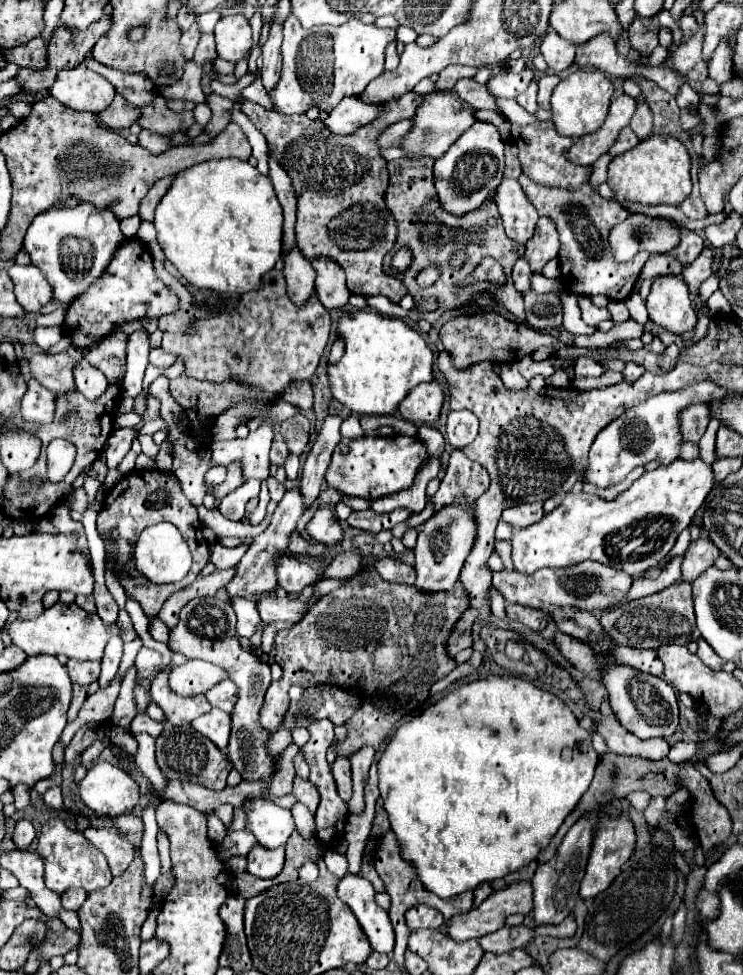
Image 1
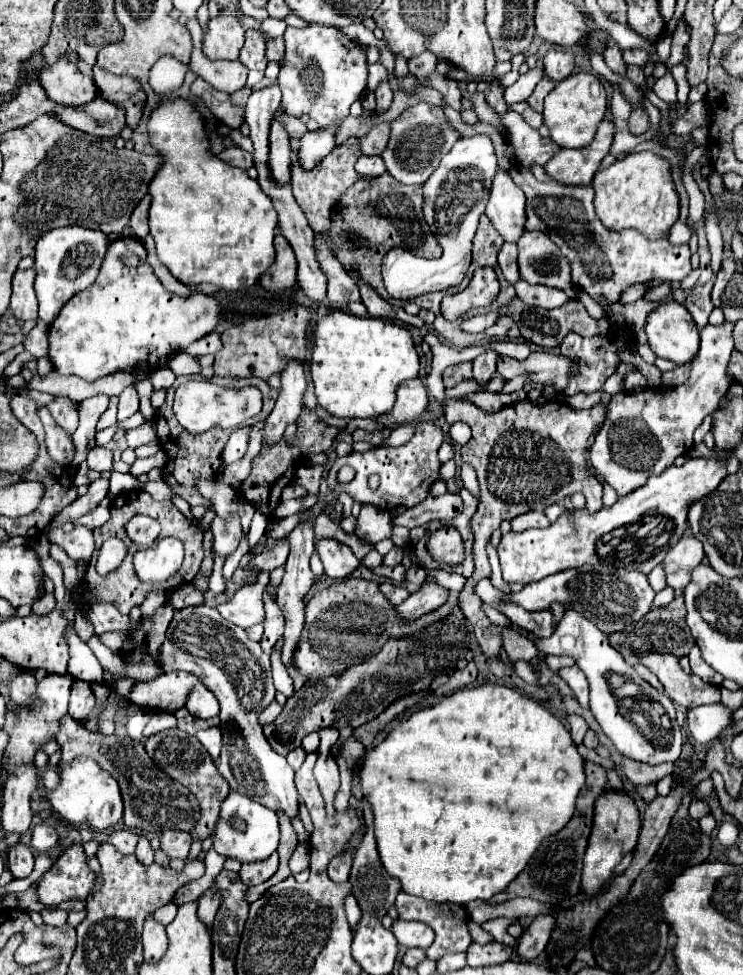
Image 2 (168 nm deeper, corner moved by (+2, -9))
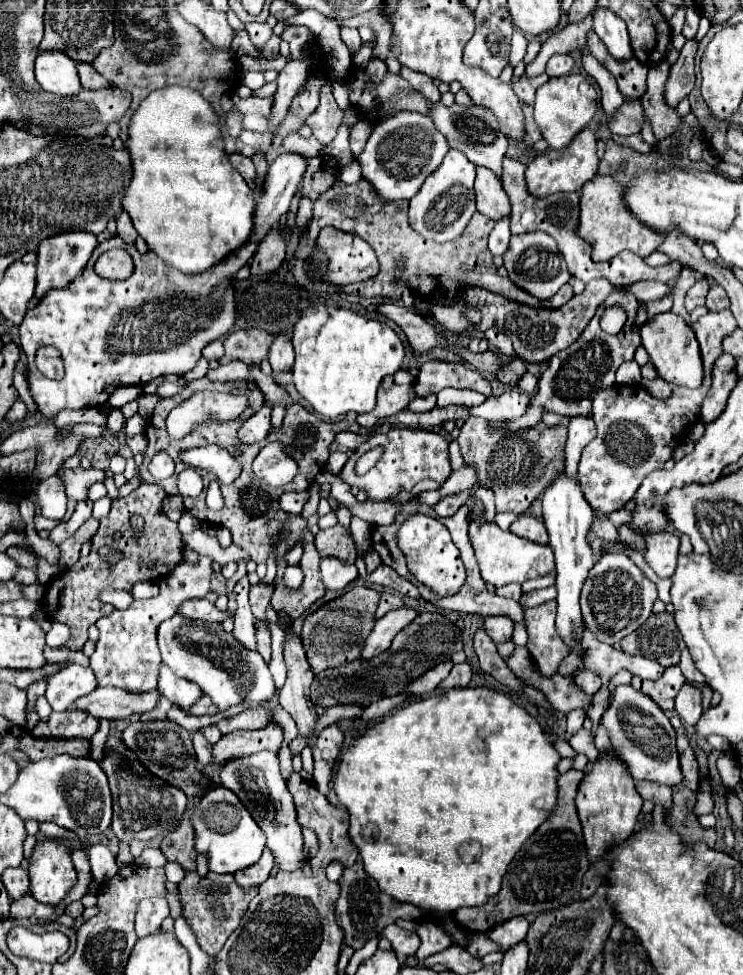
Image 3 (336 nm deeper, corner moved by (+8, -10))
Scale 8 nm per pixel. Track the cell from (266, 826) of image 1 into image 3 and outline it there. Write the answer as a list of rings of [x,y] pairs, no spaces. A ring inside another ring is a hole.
[[[226,786],[210,788],[202,794],[196,810],[190,818],[194,828],[194,848],[196,854],[204,854],[208,860],[208,870],[216,874],[234,874],[260,860],[266,846],[264,832],[256,826],[254,818],[244,810],[238,796]]]

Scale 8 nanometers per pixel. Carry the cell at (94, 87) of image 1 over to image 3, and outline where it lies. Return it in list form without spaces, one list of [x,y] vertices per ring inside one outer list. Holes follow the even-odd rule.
[[[46,50],[38,54],[36,80],[46,92],[60,94],[60,96],[78,94],[82,88],[76,62],[60,50]]]

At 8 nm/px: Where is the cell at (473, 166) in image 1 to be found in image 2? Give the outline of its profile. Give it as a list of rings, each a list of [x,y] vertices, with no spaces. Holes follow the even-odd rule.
[[[474,135],[468,139],[462,137],[456,141],[450,153],[442,157],[440,167],[424,185],[424,219],[436,233],[444,255],[440,259],[425,260],[401,247],[391,249],[382,259],[382,277],[390,297],[412,301],[422,293],[444,291],[462,283],[472,261],[470,251],[472,237],[478,227],[478,217],[486,209],[496,171],[498,159],[488,135]]]

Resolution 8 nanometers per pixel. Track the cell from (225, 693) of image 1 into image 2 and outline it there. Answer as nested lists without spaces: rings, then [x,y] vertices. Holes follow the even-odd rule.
[[[198,685],[198,689],[194,689],[194,693],[190,693],[190,701],[186,701],[186,709],[190,709],[190,713],[194,713],[196,717],[202,717],[202,719],[210,719],[220,713],[218,699],[204,685]]]

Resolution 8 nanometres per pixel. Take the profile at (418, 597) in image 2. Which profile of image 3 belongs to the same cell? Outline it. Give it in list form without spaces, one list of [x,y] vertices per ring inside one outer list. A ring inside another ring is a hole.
[[[404,606],[404,608],[400,608],[400,610],[392,610],[392,612],[388,612],[386,616],[382,616],[380,620],[376,620],[370,636],[364,640],[360,660],[370,660],[370,658],[382,654],[384,650],[388,650],[392,638],[394,638],[404,626],[408,626],[414,618],[416,618],[416,610]]]

